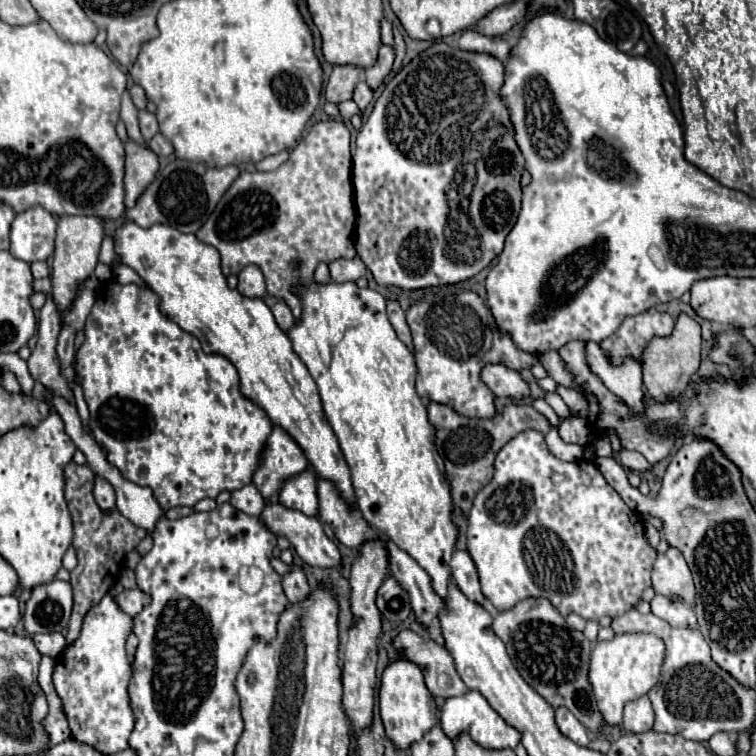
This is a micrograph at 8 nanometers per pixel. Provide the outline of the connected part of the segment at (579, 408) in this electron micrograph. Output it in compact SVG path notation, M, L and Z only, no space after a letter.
M557 386L557 394L563 398L563 402L569 406L569 410L571 410L573 414L579 414L581 418L585 418L587 406L585 406L585 398L583 398L581 392L577 392L577 390L573 390L573 388Z

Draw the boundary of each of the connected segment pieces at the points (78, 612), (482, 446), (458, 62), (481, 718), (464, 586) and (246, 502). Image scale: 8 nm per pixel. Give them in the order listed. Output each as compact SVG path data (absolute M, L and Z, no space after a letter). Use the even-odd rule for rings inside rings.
M69 462L65 466L65 500L71 510L73 518L73 546L77 550L77 566L71 572L71 586L73 586L73 614L69 620L69 632L67 642L75 642L77 634L81 632L81 624L85 614L91 606L95 606L109 588L117 582L121 566L125 556L147 536L147 530L137 528L131 524L119 510L101 510L93 498L93 482L95 474L89 466L79 466L75 462Z
M431 402L427 408L429 422L435 428L435 446L439 456L445 462L445 474L451 488L451 500L455 508L461 508L463 514L471 510L475 494L493 478L493 462L497 452L519 432L525 430L537 430L541 434L547 434L551 430L549 420L533 410L529 404L507 404L503 412L497 412L497 416L481 420L481 418L465 418L457 414L451 406Z
M435 42L401 68L377 98L369 120L355 140L353 154L353 188L357 204L355 248L365 266L375 272L377 284L403 290L457 284L479 274L497 254L501 254L503 242L521 210L519 176L525 164L513 138L509 110L505 110L501 98L497 98L503 78L503 62L497 58ZM461 152L481 152L479 160L475 160L477 178L469 198L467 220L461 218ZM471 222L479 234L479 242L473 242Z
M469 690L463 696L453 696L445 700L441 708L441 728L451 740L457 740L461 732L467 732L479 746L489 748L489 750L515 748L521 740L521 734L513 726L509 726L477 690Z
M455 550L449 566L451 566L451 572L455 572L457 586L461 586L461 590L465 590L465 596L473 598L473 602L481 602L483 604L485 596L481 592L477 568L475 568L469 552L467 550Z
M247 484L235 492L231 492L231 500L229 500L237 510L249 514L249 516L257 516L261 514L261 506L265 506L265 498L261 498L259 490L253 484Z

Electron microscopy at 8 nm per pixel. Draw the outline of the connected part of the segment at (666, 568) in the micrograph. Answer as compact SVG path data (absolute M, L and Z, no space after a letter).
M669 548L665 554L657 556L653 566L653 588L657 594L679 596L687 606L693 606L695 590L691 570L677 548Z

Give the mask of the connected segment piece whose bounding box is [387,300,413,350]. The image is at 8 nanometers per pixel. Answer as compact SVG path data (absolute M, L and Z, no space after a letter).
M389 300L389 302L387 302L387 316L389 316L389 322L391 322L391 326L395 328L399 340L405 342L405 346L407 346L409 350L413 350L413 346L411 346L411 342L409 342L409 326L407 326L407 322L405 322L405 312L403 312L403 308L399 306L397 300Z

